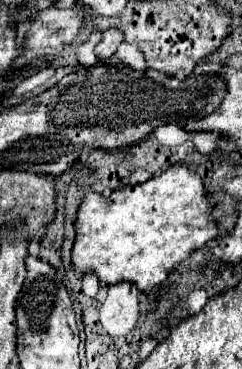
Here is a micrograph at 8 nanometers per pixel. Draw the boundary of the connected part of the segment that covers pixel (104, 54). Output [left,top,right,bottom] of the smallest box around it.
[95,29,123,61]

